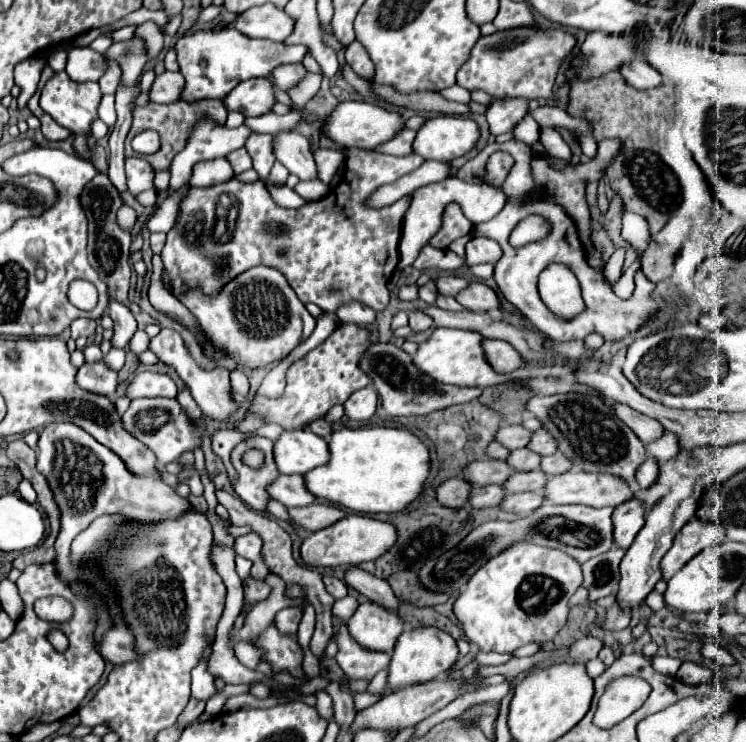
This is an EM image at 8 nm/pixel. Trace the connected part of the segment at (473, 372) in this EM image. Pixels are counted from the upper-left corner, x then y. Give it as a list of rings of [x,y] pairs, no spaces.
[[[436,328],[432,336],[422,342],[412,356],[414,366],[428,378],[432,378],[438,384],[456,384],[456,386],[476,386],[476,388],[486,388],[494,384],[504,384],[508,380],[535,378],[535,377],[565,377],[565,373],[570,373],[572,369],[568,366],[538,367],[533,369],[520,368],[509,374],[496,374],[490,364],[484,360],[482,352],[482,336],[478,332],[468,332],[468,330],[456,330],[456,328]]]

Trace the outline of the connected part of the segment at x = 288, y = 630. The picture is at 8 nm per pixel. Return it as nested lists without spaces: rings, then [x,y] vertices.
[[[284,608],[276,614],[274,626],[284,636],[294,636],[298,632],[298,624],[302,618],[302,608]]]

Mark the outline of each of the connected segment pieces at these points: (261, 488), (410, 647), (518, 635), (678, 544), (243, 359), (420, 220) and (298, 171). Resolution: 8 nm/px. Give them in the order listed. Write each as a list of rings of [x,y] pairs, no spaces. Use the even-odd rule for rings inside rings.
[[[254,436],[242,444],[238,444],[232,450],[232,464],[240,476],[242,482],[242,494],[238,494],[250,508],[254,510],[266,510],[266,502],[268,502],[268,494],[266,494],[266,486],[272,482],[272,478],[278,476],[274,460],[272,460],[272,440],[264,438],[264,436]],[[248,450],[260,450],[264,452],[264,464],[260,468],[250,468],[242,462],[244,452]]]
[[[420,626],[410,632],[402,632],[394,646],[394,652],[392,652],[390,670],[388,670],[388,686],[394,690],[400,686],[432,680],[432,678],[440,676],[442,672],[446,672],[456,660],[458,660],[456,642],[444,630],[440,630],[436,626]]]
[[[514,544],[508,552],[488,560],[462,588],[458,600],[454,602],[454,614],[460,622],[464,638],[478,652],[514,652],[528,642],[550,642],[560,628],[566,624],[570,608],[568,600],[582,584],[582,566],[578,560],[560,550],[540,548],[536,544]]]
[[[698,518],[690,520],[688,526],[684,526],[680,530],[672,548],[664,554],[664,558],[660,562],[662,580],[668,582],[702,548],[722,544],[724,540],[726,540],[726,532],[720,524],[704,524]]]
[[[256,266],[242,272],[212,296],[204,294],[202,288],[192,286],[188,292],[180,294],[178,300],[194,314],[212,344],[244,368],[264,368],[284,360],[316,326],[314,316],[310,316],[298,300],[284,274],[268,266]]]
[[[456,176],[452,178],[446,178],[442,182],[436,182],[436,184],[428,184],[424,188],[418,188],[414,194],[412,194],[412,204],[402,220],[402,238],[400,238],[400,264],[398,268],[404,270],[408,268],[420,254],[420,250],[428,244],[428,240],[436,234],[436,230],[440,228],[440,220],[442,220],[442,212],[444,212],[444,206],[450,204],[450,202],[456,202],[460,204],[462,212],[466,216],[470,216],[470,220],[474,224],[482,224],[482,222],[488,222],[492,220],[506,204],[506,194],[488,186],[488,184],[474,184],[474,182],[464,182],[464,180],[458,180]]]
[[[290,130],[274,138],[276,138],[276,144],[274,144],[276,160],[280,160],[288,168],[290,174],[298,176],[300,180],[318,178],[316,162],[310,152],[310,142],[302,134],[298,134],[296,130]]]

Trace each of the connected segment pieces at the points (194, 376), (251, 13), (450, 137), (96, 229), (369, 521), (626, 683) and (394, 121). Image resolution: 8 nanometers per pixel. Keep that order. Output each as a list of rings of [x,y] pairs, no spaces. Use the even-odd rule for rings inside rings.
[[[162,328],[160,334],[156,338],[150,340],[150,350],[168,366],[172,366],[176,370],[176,374],[182,378],[182,382],[188,386],[192,398],[196,400],[196,404],[202,408],[204,414],[216,418],[216,420],[226,420],[230,418],[230,414],[238,408],[238,404],[232,402],[230,398],[230,380],[228,380],[228,370],[226,368],[220,368],[216,366],[212,372],[204,372],[196,362],[194,358],[190,356],[184,340],[180,338],[180,334],[176,330],[170,330],[170,328]]]
[[[274,4],[254,6],[236,16],[234,28],[252,38],[268,38],[282,42],[292,32],[294,20]]]
[[[436,116],[424,122],[414,138],[414,154],[424,160],[452,162],[474,148],[478,140],[478,126],[462,116]]]
[[[96,174],[92,178],[92,182],[86,184],[80,202],[84,204],[86,216],[90,220],[90,228],[88,228],[88,262],[92,264],[92,268],[98,272],[98,276],[106,282],[108,286],[108,296],[110,300],[116,298],[118,302],[122,302],[124,306],[128,306],[128,284],[130,284],[130,274],[132,268],[128,264],[128,248],[130,248],[130,234],[120,230],[116,224],[116,210],[122,206],[122,198],[118,194],[118,190],[112,186],[112,182],[108,180],[106,174]]]
[[[350,514],[350,516],[344,516],[342,520],[334,522],[328,528],[308,534],[302,540],[300,554],[302,554],[302,560],[312,568],[316,568],[316,566],[342,566],[338,562],[362,564],[362,562],[376,560],[378,556],[382,556],[392,546],[392,540],[396,540],[396,530],[392,528],[392,524],[382,522],[382,520],[374,520],[374,518],[362,516],[362,514]]]
[[[620,676],[608,682],[598,710],[594,714],[596,726],[614,726],[636,712],[648,698],[650,686],[636,676]]]
[[[340,102],[322,124],[322,134],[344,148],[374,148],[390,140],[402,126],[404,120],[400,114],[388,112],[384,106],[372,102]]]

